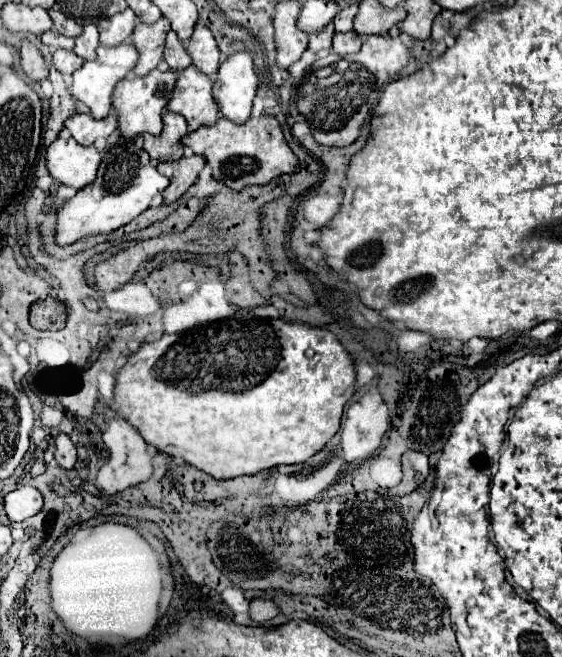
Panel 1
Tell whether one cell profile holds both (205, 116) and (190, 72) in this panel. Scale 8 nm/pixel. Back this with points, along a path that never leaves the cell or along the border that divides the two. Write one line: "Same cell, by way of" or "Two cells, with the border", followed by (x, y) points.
Same cell, by way of (207, 89)

